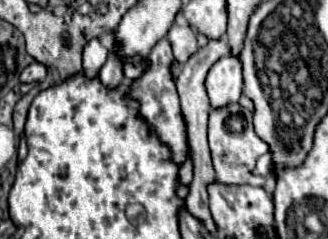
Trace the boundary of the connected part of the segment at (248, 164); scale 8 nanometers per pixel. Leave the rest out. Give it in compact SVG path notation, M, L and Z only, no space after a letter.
M239 103L223 107L221 111L209 113L209 147L211 147L211 159L215 169L215 181L225 185L257 185L263 187L267 177L255 177L251 171L257 163L257 159L269 151L267 143L261 141L253 131L251 111L243 109Z

